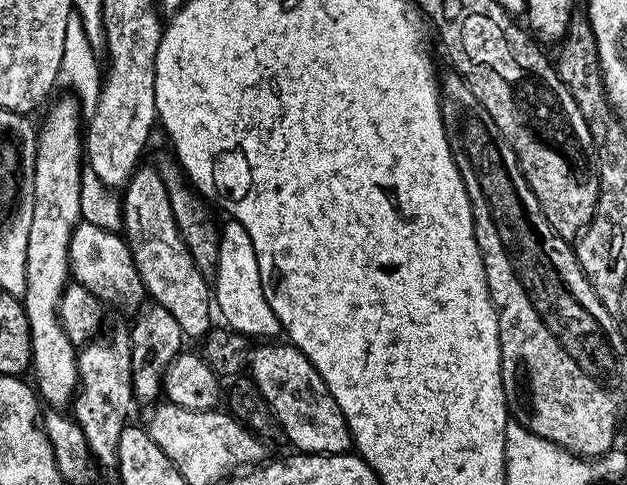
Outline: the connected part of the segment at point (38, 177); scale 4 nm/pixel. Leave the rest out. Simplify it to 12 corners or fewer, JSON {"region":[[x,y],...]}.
{"region":[[62,95],[37,129],[24,297],[37,395],[78,391],[58,317],[82,220],[84,111]]}

